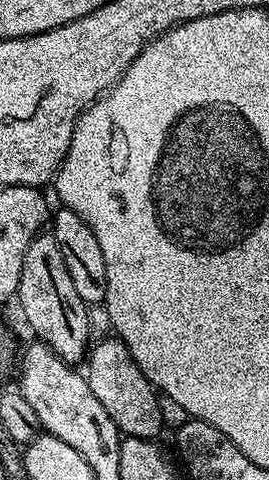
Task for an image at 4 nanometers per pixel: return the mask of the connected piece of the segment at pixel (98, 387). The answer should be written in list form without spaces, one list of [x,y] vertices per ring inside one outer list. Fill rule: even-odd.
[[[117,336],[102,338],[93,343],[84,362],[86,383],[92,388],[92,396],[100,400],[104,412],[112,416],[116,428],[127,438],[157,439],[158,433],[163,433],[159,391],[140,372],[140,364],[132,360],[132,352],[128,352],[126,343]]]

